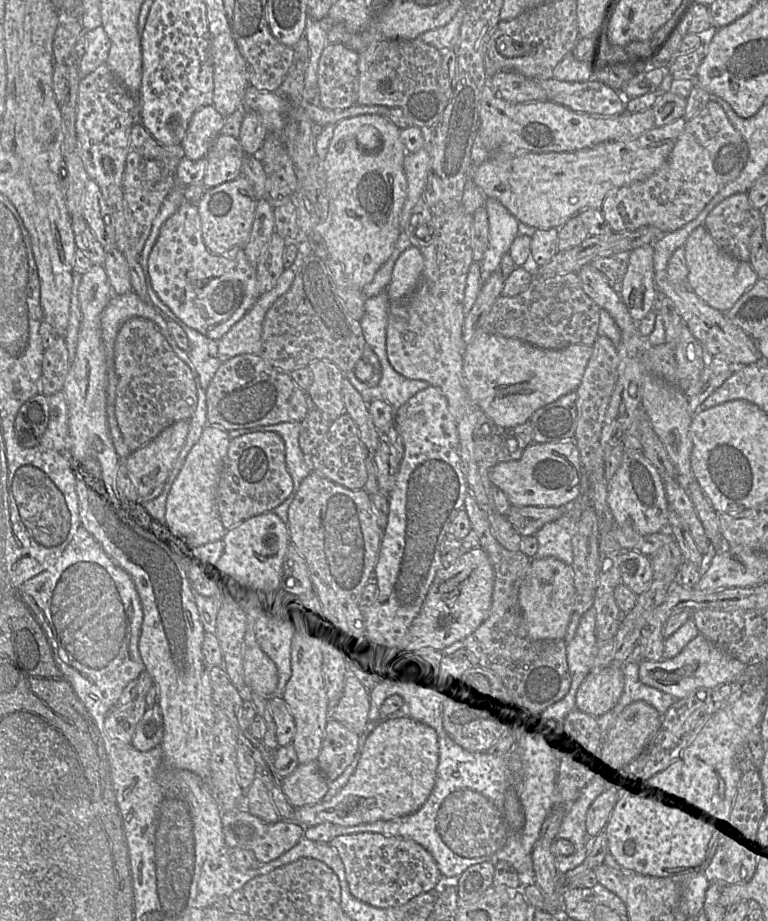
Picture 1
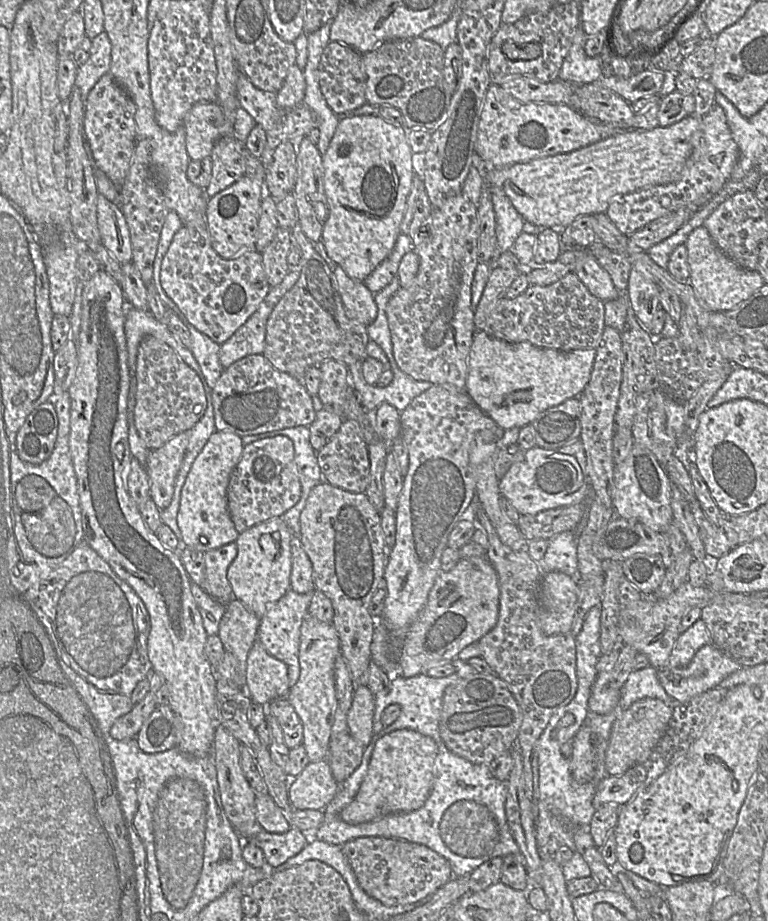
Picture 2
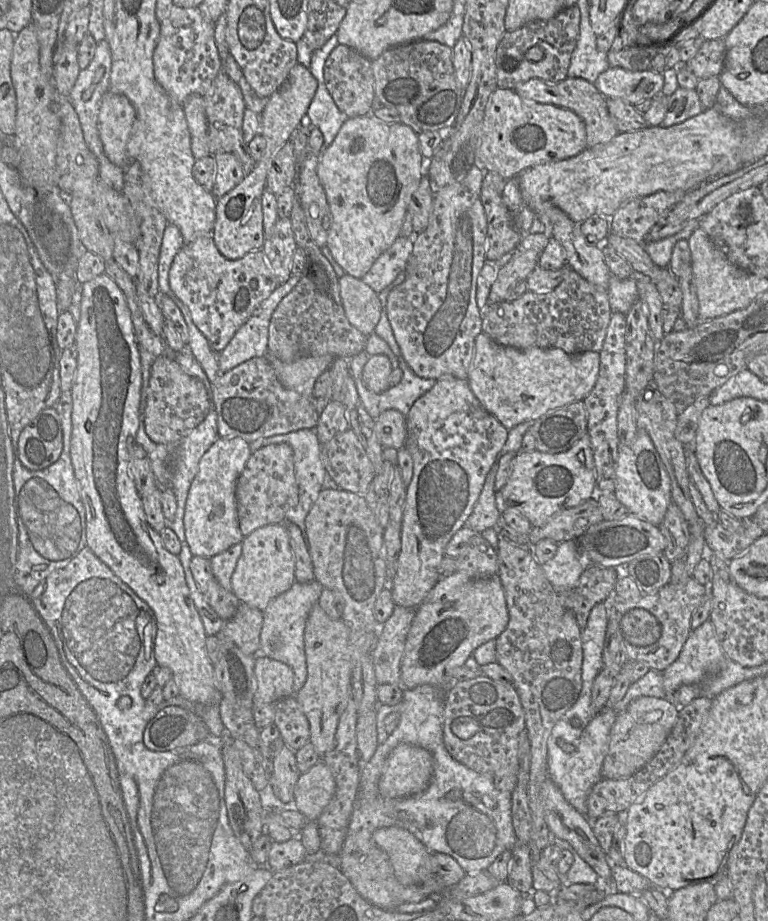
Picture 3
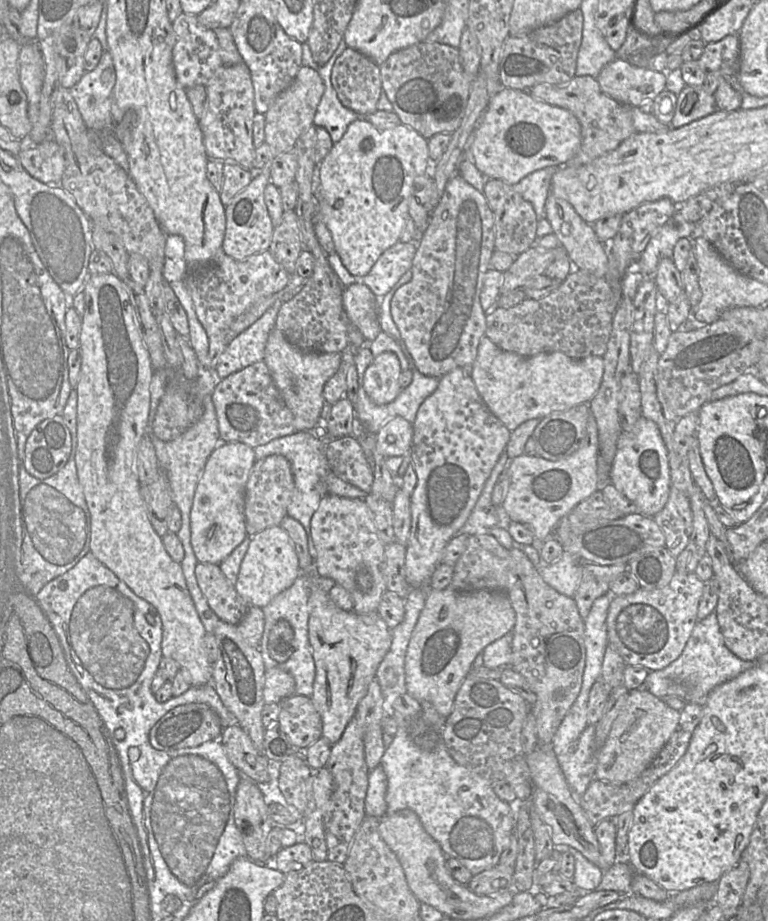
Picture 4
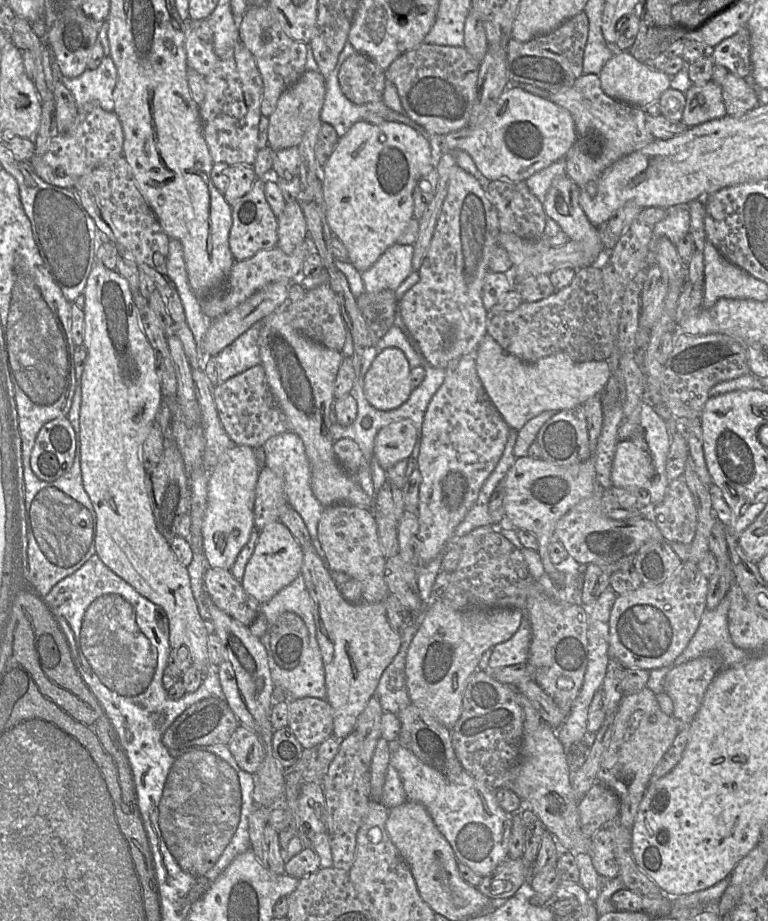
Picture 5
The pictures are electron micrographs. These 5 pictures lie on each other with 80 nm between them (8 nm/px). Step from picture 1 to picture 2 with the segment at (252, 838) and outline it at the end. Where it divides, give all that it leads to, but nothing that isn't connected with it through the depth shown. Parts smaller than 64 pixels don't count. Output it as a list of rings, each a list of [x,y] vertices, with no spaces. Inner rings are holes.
[[[260,827],[245,842],[258,846],[263,851],[266,864],[273,868],[283,865],[307,844],[304,832],[295,827],[282,834],[270,833]]]

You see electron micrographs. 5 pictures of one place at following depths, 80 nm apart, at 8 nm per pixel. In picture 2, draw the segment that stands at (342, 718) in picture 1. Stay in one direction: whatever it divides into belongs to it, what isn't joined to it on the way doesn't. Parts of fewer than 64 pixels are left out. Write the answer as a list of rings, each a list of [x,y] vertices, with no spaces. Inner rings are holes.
[[[365,685],[355,686],[351,707],[347,713],[350,735],[366,748],[373,737],[374,695]]]

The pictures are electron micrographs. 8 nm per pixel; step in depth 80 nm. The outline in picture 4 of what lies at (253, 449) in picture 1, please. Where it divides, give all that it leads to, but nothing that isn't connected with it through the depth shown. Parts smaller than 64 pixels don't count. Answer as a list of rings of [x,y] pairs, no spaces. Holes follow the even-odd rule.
[[[273,454],[256,459],[245,488],[245,523],[248,536],[280,525],[287,515],[294,490],[294,479],[289,461],[282,455]]]

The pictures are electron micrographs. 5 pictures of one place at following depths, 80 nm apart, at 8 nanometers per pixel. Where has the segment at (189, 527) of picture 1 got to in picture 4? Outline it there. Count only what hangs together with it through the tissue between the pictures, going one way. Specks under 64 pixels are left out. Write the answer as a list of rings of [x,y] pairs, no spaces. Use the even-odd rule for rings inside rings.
[[[220,442],[210,454],[197,484],[190,512],[191,545],[198,562],[220,564],[248,536],[245,523],[245,488],[256,461],[254,449],[241,442]]]

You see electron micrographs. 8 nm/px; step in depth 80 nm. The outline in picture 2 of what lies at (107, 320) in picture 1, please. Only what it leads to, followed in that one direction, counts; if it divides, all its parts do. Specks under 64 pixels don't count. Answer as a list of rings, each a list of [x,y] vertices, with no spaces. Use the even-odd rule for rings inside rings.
[[[128,306],[124,332],[131,377],[133,377],[135,371],[139,344],[144,336],[151,335],[169,345],[178,356],[195,371],[201,383],[209,387],[191,351],[182,346],[170,332],[168,326],[157,321],[148,310],[140,310]]]

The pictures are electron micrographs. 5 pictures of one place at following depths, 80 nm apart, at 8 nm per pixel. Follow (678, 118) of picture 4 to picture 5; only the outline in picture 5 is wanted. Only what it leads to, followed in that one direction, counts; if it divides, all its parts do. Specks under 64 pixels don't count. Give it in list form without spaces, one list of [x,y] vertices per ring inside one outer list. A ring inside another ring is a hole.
[[[712,80],[706,84],[693,84],[685,93],[686,104],[681,121],[692,127],[727,115],[722,87]]]

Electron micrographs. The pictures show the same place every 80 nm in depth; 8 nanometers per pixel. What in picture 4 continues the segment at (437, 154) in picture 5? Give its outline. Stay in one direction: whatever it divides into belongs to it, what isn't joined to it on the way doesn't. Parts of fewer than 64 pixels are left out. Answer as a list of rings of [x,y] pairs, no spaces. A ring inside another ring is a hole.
[[[342,40],[329,61],[317,68],[324,83],[324,93],[317,107],[313,125],[325,128],[334,143],[343,137],[349,124],[362,118],[356,112],[342,105],[331,83],[332,67],[346,48],[348,46]]]

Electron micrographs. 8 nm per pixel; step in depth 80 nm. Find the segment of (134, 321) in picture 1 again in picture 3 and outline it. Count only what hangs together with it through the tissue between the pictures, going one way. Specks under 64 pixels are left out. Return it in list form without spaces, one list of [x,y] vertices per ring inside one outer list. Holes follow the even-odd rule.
[[[167,356],[157,357],[151,365],[146,408],[143,412],[143,422],[146,434],[156,444],[171,443],[185,437],[193,430],[208,414],[211,408],[211,399],[203,383],[189,374],[182,367]]]

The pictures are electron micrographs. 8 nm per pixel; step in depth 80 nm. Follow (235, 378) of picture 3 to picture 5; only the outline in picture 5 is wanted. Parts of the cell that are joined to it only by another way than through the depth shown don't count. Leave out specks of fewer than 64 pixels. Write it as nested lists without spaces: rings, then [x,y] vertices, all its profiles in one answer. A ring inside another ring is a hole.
[[[261,364],[217,384],[213,387],[212,395],[221,425],[236,445],[263,447],[271,437],[289,430],[286,418],[268,386]]]

